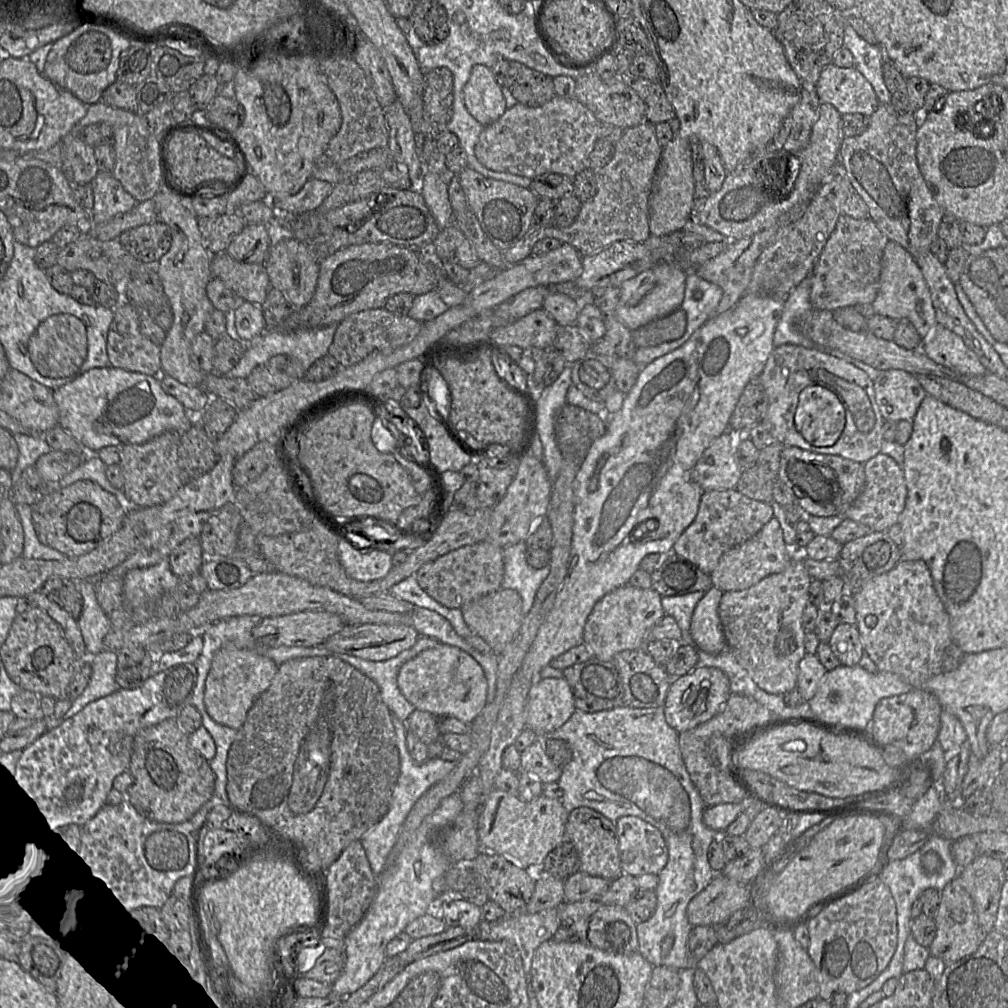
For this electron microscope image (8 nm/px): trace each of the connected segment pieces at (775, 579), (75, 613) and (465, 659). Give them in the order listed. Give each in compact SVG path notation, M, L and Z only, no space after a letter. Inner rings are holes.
M794 551L790 565L781 573L766 576L757 584L741 591L723 592L719 603L719 618L727 643L737 662L765 692L784 695L797 687L798 665L805 656L805 631L802 616L809 603L809 585L812 578L803 563L803 551Z
M51 577L43 584L40 592L78 621L82 614L83 598L75 581Z
M439 643L402 665L397 677L403 696L418 710L453 716L470 725L487 704L487 680L480 664L458 647Z

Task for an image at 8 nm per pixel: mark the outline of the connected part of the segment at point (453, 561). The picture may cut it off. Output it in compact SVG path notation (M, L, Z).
M488 541L452 550L423 565L416 573L421 589L447 608L459 608L501 587L504 575L503 548Z

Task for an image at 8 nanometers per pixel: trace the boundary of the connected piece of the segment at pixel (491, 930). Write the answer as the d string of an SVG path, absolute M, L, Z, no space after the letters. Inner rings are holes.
M556 908L538 913L527 913L523 911L512 915L506 915L496 922L481 921L476 927L476 939L473 940L493 942L508 941L514 944L522 960L526 980L526 991L527 993L533 993L531 985L531 964L534 952L543 942L552 939L560 926Z

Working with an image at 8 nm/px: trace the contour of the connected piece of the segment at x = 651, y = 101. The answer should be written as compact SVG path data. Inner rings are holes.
M620 72L620 79L632 88L643 100L646 106L646 121L657 124L668 122L676 117L673 105L659 81L636 76L631 72Z

